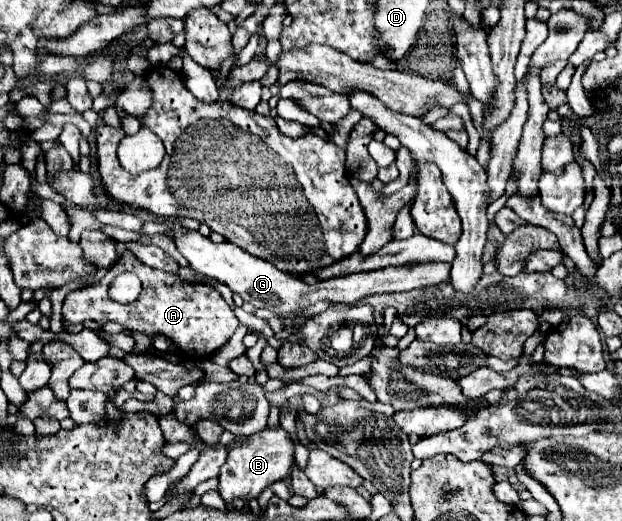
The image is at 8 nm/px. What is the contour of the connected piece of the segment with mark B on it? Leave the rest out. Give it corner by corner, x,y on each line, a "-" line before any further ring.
264,428
258,434
252,434
250,438
244,438
238,446
234,446
228,452
228,460
220,470
220,486
218,492
226,502
232,502
234,498
258,498
260,492
270,486
276,480
282,480
288,476
290,468
294,464
294,440
284,428

